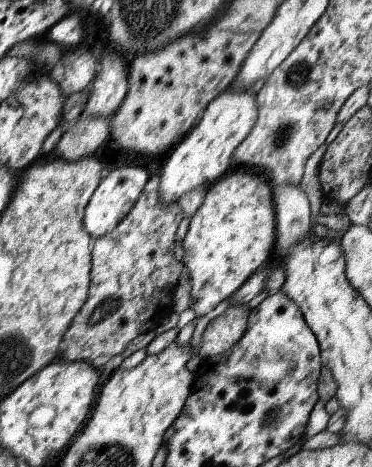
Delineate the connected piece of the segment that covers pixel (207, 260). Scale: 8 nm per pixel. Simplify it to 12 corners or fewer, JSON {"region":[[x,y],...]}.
{"region":[[232,171],[182,246],[195,318],[271,263],[272,185]]}

